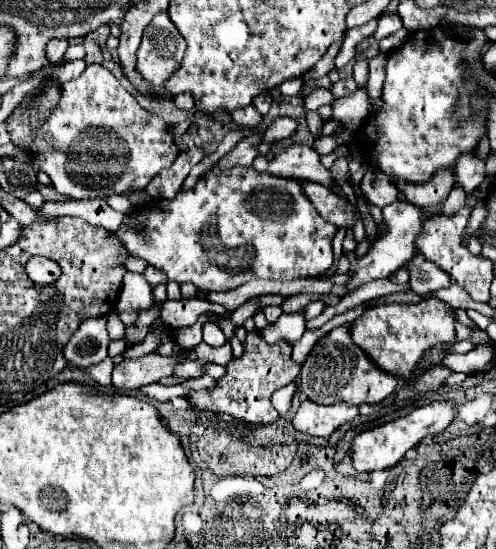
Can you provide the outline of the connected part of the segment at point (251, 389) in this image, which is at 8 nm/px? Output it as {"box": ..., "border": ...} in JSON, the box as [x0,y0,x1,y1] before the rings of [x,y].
{"box":[187,330,301,424],"border":[[[253,330],[247,332],[247,338],[243,342],[243,356],[233,358],[225,366],[225,376],[217,380],[215,388],[207,390],[193,390],[187,394],[187,400],[193,404],[197,410],[209,410],[215,414],[231,414],[237,420],[245,422],[255,422],[255,424],[267,424],[279,418],[279,412],[271,406],[269,398],[275,390],[283,388],[285,384],[293,382],[301,366],[291,360],[291,344],[287,342],[277,342],[277,344],[267,344],[263,336]]]}

